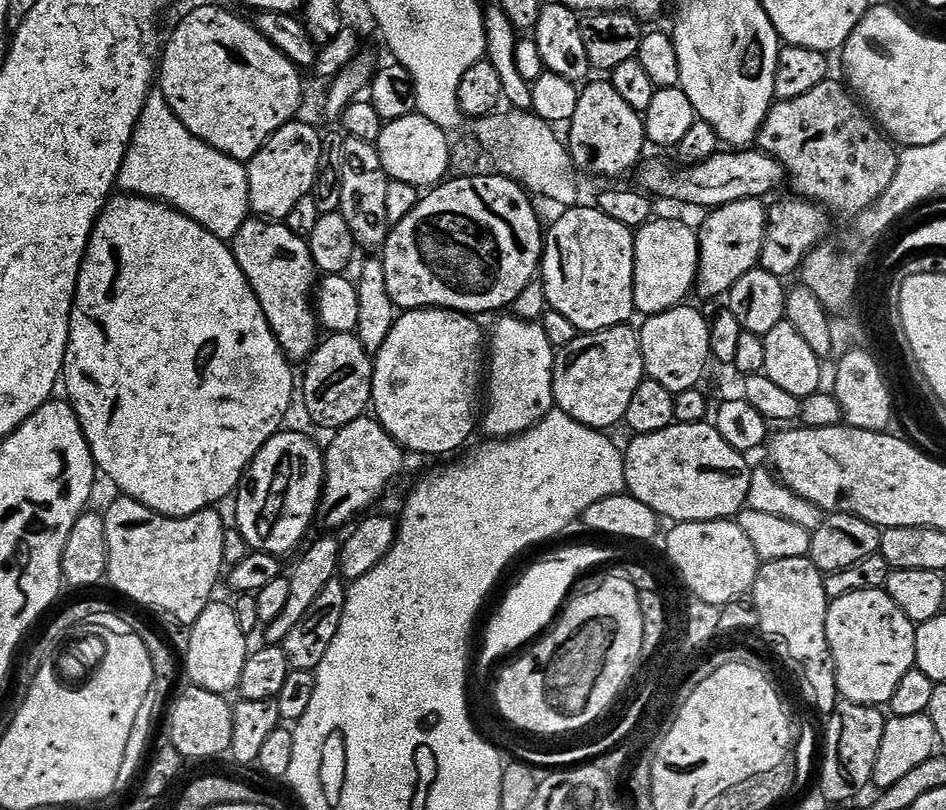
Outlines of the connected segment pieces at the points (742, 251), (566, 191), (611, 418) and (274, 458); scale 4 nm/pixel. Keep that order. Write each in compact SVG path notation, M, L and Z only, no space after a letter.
M759 199L739 200L723 204L707 213L704 225L699 225L700 265L696 271L695 291L704 296L731 293L732 287L751 268L760 263L762 238L766 226L766 208Z
M524 114L519 120L516 116L482 116L470 128L471 135L476 136L487 159L496 163L495 171L499 175L519 182L531 193L545 196L561 209L577 207L580 196L580 184L576 168L572 165L572 155L568 153L568 145L563 139L556 137L557 129L547 124L534 114Z
M619 324L601 332L580 334L575 338L577 340L570 341L564 349L556 352L556 365L552 370L552 399L559 411L582 422L587 428L609 430L623 421L630 406L630 398L634 398L634 390L638 390L638 386L646 379L640 337L635 327Z
M288 431L277 432L264 443L262 450L258 450L258 454L244 471L244 479L234 493L235 528L240 531L242 538L246 538L252 552L264 552L277 558L284 558L287 552L295 553L305 543L304 535L314 528L316 512L320 508L320 496L324 492L324 453L321 445L316 445L310 437L303 436L300 432Z

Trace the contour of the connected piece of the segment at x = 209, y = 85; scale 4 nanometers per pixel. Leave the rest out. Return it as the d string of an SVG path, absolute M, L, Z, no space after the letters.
M204 4L201 8L196 8L193 12L188 12L180 20L180 25L172 32L172 37L168 40L168 45L163 45L162 55L158 60L158 91L164 95L166 102L170 106L170 110L174 110L174 114L182 122L182 126L186 126L186 130L190 130L190 134L194 134L202 142L206 142L210 146L214 146L214 150L218 150L222 154L226 154L230 158L241 162L247 162L254 158L254 154L258 154L258 150L265 142L271 138L275 132L282 126L286 126L291 120L297 119L301 115L300 103L304 100L304 84L300 81L302 76L301 69L292 63L290 58L286 58L286 54L282 54L273 44L265 38L255 26L251 19L243 20L240 16L235 16L232 12L227 12L224 8L215 8L212 4Z

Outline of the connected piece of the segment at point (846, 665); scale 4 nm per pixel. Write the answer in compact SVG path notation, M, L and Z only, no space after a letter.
M883 588L858 590L831 601L826 614L826 638L836 671L837 693L849 704L887 705L894 690L898 690L898 682L902 682L902 674L916 667L916 625L894 606Z

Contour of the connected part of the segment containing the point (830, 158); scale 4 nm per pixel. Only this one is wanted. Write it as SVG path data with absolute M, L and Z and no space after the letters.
M824 80L814 86L814 90L802 94L802 98L776 100L766 114L764 125L760 127L758 148L765 155L773 156L784 167L785 173L790 177L790 184L792 180L792 188L796 191L793 193L797 197L811 200L833 213L836 211L857 214L874 204L893 181L899 162L898 152L893 141L873 123L869 113L857 103L853 93L843 83L835 84L834 80Z

